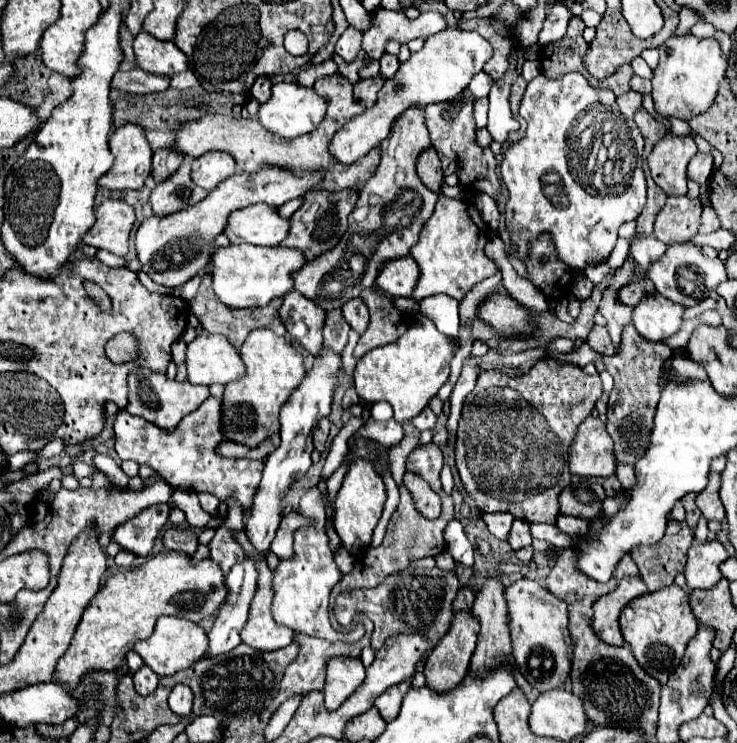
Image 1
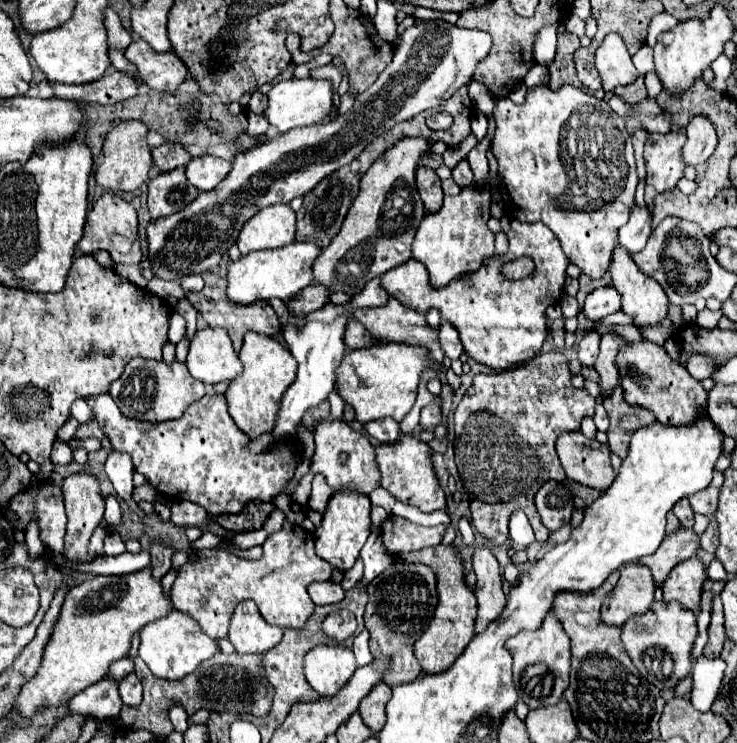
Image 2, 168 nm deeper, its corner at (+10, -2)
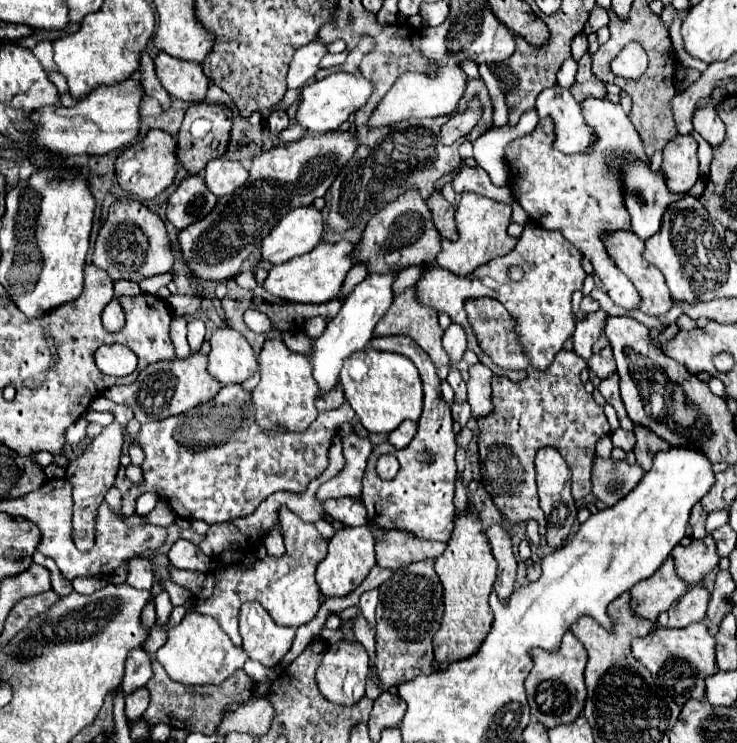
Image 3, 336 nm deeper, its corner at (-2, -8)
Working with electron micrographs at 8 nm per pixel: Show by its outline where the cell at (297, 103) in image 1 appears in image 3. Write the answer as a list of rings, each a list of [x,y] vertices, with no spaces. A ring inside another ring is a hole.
[[[336,72],[332,76],[326,76],[324,80],[306,84],[300,92],[300,102],[296,110],[296,122],[306,128],[310,136],[320,136],[324,132],[334,132],[342,122],[348,120],[352,112],[356,112],[364,102],[368,100],[368,94],[372,94],[372,84],[366,78]]]

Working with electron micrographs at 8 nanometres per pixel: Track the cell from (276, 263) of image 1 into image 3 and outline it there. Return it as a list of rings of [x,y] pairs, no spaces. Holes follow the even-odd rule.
[[[340,240],[336,244],[326,244],[320,242],[320,246],[316,246],[316,250],[304,254],[304,256],[296,256],[280,266],[274,266],[266,280],[264,280],[264,290],[288,300],[288,302],[296,302],[296,304],[322,304],[328,302],[336,296],[340,296],[340,288],[344,282],[346,272],[352,268],[352,260],[350,260],[350,252],[354,250],[354,244]]]

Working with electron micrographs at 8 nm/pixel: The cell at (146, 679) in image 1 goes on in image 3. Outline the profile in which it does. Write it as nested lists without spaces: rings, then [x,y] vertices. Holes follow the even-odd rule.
[[[140,688],[140,690],[134,690],[128,698],[126,698],[126,718],[128,718],[128,724],[134,724],[142,714],[144,710],[148,708],[150,704],[150,694],[146,688]]]

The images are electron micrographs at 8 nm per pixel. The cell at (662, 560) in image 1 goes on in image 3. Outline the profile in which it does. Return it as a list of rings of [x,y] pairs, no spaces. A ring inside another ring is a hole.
[[[708,534],[702,540],[692,540],[688,546],[676,546],[672,550],[674,570],[686,582],[702,582],[704,576],[718,564],[714,538]]]

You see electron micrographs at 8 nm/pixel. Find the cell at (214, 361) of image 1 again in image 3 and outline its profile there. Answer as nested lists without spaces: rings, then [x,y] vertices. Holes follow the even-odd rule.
[[[218,328],[210,336],[210,346],[208,374],[212,374],[222,386],[242,384],[258,370],[256,356],[240,332]]]

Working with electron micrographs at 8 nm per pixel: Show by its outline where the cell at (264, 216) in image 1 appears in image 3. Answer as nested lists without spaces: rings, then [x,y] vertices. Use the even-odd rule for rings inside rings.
[[[314,206],[294,208],[262,240],[262,258],[276,266],[306,254],[322,240],[322,230],[322,214]]]

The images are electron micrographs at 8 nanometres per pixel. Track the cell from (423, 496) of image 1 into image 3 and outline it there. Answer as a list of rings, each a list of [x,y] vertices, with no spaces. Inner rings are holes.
[[[374,336],[370,340],[370,348],[404,354],[416,364],[422,384],[424,384],[424,412],[418,422],[418,434],[406,448],[396,450],[388,442],[374,446],[374,452],[366,466],[364,490],[362,490],[362,502],[368,510],[368,520],[386,530],[396,528],[396,530],[416,534],[418,538],[448,542],[452,536],[454,518],[456,518],[456,506],[452,502],[456,476],[458,476],[456,464],[454,464],[456,440],[454,440],[454,430],[452,430],[450,406],[442,400],[436,368],[432,360],[408,336],[384,336],[384,338]],[[382,454],[392,454],[400,462],[400,470],[392,480],[382,480],[376,472],[376,460]]]

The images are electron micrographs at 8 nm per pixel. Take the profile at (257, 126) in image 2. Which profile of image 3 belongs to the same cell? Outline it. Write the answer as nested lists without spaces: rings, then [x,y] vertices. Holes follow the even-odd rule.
[[[294,124],[294,126],[288,126],[286,130],[282,130],[282,134],[278,134],[278,140],[280,142],[292,142],[292,140],[296,140],[298,134],[306,134],[306,130],[300,124]]]

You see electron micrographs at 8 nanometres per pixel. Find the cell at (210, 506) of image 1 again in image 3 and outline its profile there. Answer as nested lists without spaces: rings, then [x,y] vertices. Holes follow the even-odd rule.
[[[246,602],[240,608],[240,636],[248,658],[266,668],[276,666],[294,642],[294,628],[278,626],[260,602]]]

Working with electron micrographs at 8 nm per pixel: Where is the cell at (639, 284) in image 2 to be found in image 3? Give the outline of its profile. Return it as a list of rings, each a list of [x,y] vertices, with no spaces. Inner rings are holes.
[[[616,232],[616,234],[610,234],[606,236],[606,246],[608,246],[608,252],[614,256],[616,260],[616,266],[632,280],[632,284],[636,286],[642,302],[640,302],[640,312],[644,314],[650,314],[650,316],[662,316],[666,314],[670,308],[672,308],[672,300],[670,300],[670,292],[668,292],[668,286],[666,286],[666,280],[662,276],[662,272],[648,264],[644,260],[644,242],[640,242],[640,238],[636,238],[636,234],[632,232]]]

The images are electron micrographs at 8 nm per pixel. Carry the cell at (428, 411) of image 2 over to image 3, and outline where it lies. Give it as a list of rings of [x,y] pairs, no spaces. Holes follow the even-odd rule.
[[[452,404],[450,406],[452,408],[452,418],[454,418],[454,422],[458,422],[460,426],[466,426],[466,422],[468,422],[468,418],[470,418],[470,406],[468,404]]]

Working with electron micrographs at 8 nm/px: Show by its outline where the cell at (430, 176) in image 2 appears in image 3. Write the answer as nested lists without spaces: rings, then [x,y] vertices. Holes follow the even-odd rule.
[[[434,192],[428,196],[428,208],[432,212],[434,224],[442,238],[456,238],[456,226],[454,226],[454,208],[446,202],[442,192]]]

